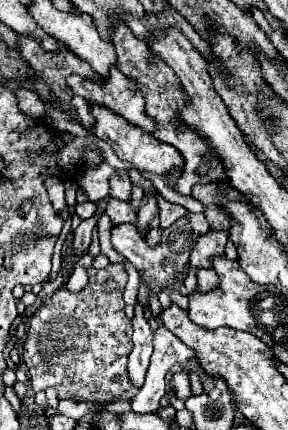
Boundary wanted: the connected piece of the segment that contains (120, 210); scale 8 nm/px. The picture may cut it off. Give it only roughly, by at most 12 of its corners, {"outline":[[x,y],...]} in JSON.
{"outline":[[110,197],[105,213],[113,226],[136,225],[136,209]]}

